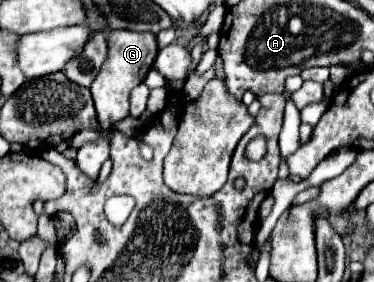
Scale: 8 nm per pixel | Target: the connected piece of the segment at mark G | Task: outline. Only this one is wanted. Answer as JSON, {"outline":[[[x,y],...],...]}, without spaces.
{"outline":[[[118,29],[107,33],[108,57],[92,83],[90,91],[96,105],[98,123],[104,131],[108,131],[116,121],[128,117],[128,95],[130,91],[140,85],[154,65],[154,59],[158,55],[158,43],[156,35],[146,32],[136,32],[127,29]]]}

